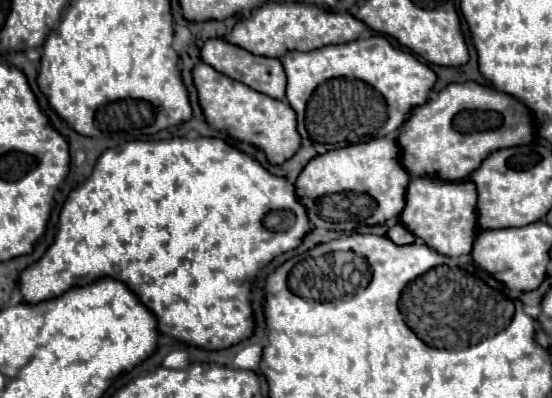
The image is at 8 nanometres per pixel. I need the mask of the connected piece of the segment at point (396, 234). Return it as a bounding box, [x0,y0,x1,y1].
[388,223,416,245]

